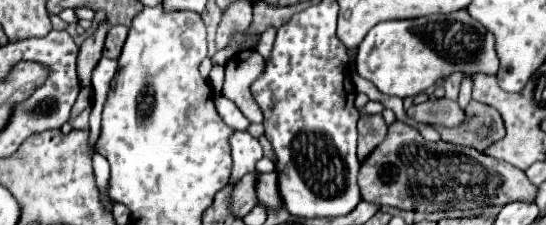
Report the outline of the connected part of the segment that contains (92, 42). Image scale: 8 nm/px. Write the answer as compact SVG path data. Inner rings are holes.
M102 22L98 26L98 30L92 36L88 36L80 46L80 54L78 54L80 86L90 86L90 74L92 74L94 66L98 64L98 60L102 58L102 46L104 46L106 32L108 32L108 24Z

